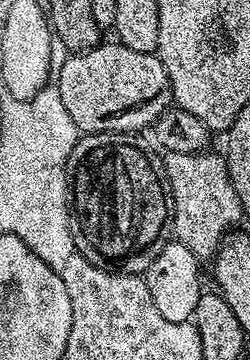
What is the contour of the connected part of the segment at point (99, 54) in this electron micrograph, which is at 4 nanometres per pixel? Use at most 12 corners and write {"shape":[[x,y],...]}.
{"shape":[[156,54],[69,55],[62,104],[81,133],[139,133],[171,101]]}

